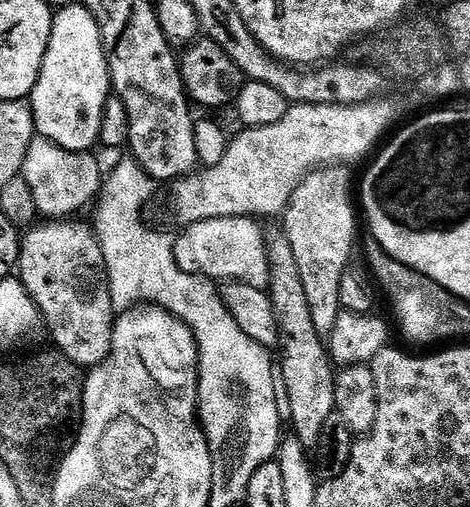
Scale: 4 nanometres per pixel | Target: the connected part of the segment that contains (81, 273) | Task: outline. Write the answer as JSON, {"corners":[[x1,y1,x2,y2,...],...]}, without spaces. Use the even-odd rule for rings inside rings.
{"corners":[[47,221,44,227,35,225,22,236,17,275,38,309,45,327,51,330,58,350,84,369,94,369,107,360,111,338,115,332,117,312,107,284,107,266,98,238,90,226,75,221]]}

